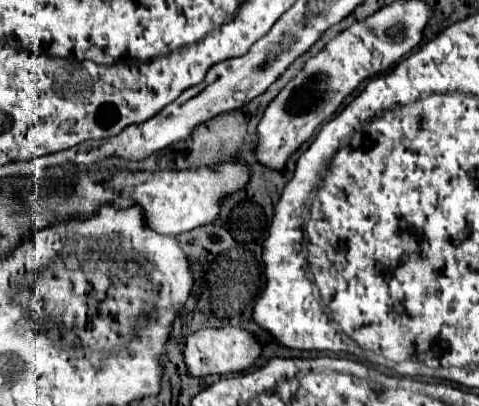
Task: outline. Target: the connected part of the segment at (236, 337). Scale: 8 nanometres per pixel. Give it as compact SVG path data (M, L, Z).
M203 328L195 334L187 336L185 352L183 352L183 364L187 368L189 376L203 378L209 374L233 374L247 370L261 354L261 344L241 328Z

